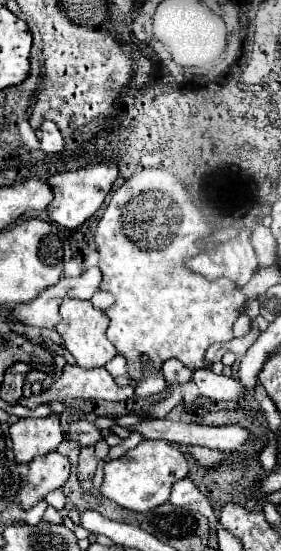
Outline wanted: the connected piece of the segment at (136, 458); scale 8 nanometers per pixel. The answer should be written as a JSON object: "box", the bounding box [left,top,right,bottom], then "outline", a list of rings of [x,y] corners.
{"box":[102,441,188,511],"outline":[[[142,441],[138,447],[130,449],[124,457],[106,461],[104,465],[104,483],[102,495],[110,501],[126,507],[130,511],[148,511],[164,501],[168,501],[172,483],[188,475],[186,455],[172,447],[168,441]]]}

